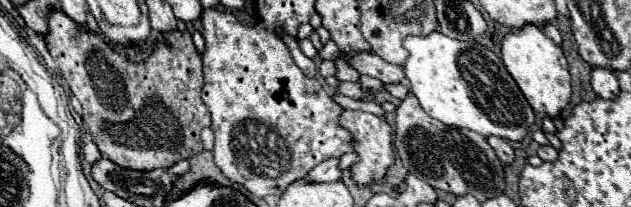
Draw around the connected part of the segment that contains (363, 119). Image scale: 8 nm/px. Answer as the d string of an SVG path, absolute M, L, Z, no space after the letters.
M346 110L340 116L340 124L356 138L360 162L352 166L354 180L362 186L372 184L372 180L382 180L394 164L392 128L382 118L358 110Z

